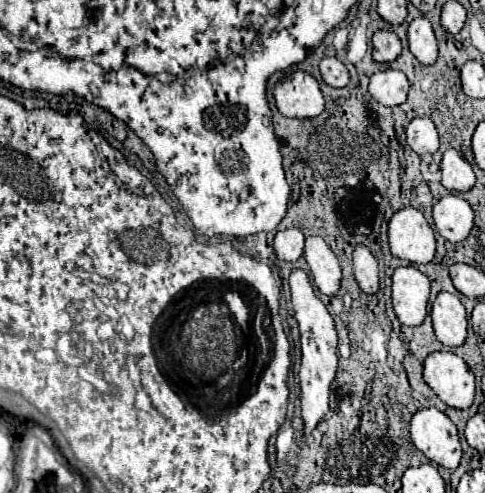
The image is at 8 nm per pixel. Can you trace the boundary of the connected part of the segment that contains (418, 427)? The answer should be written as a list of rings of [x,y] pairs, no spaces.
[[[422,408],[410,420],[414,446],[442,468],[456,470],[462,458],[462,444],[456,424],[438,408]]]

